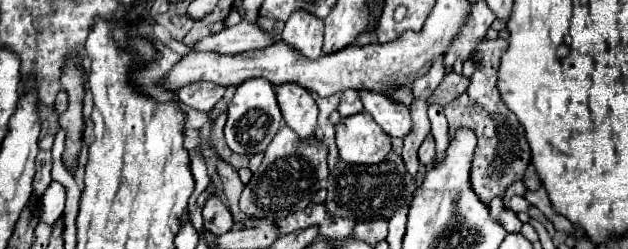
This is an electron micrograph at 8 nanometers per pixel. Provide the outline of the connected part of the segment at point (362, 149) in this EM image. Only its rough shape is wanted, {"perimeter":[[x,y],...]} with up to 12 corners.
{"perimeter":[[359,112],[335,126],[339,158],[373,164],[391,138]]}

